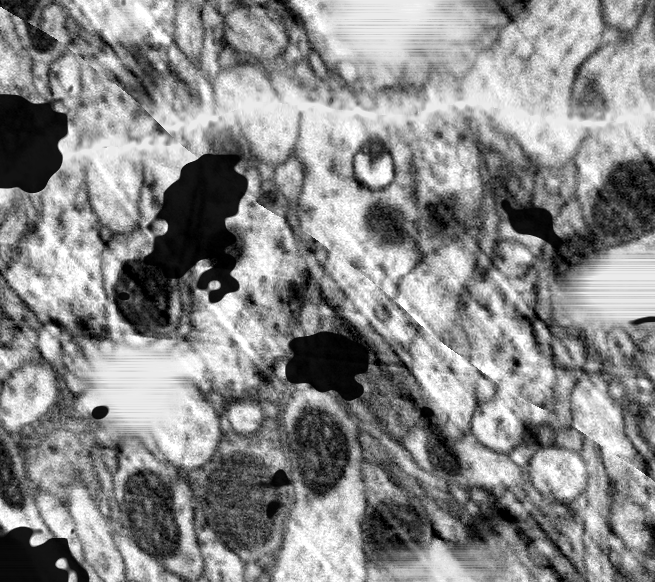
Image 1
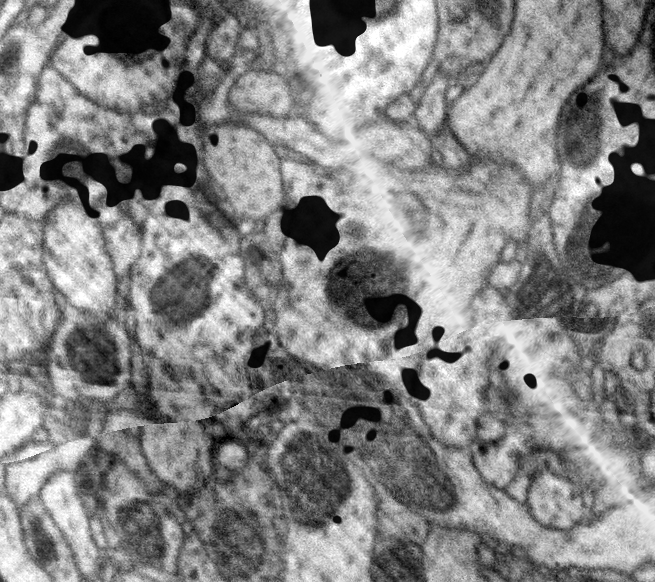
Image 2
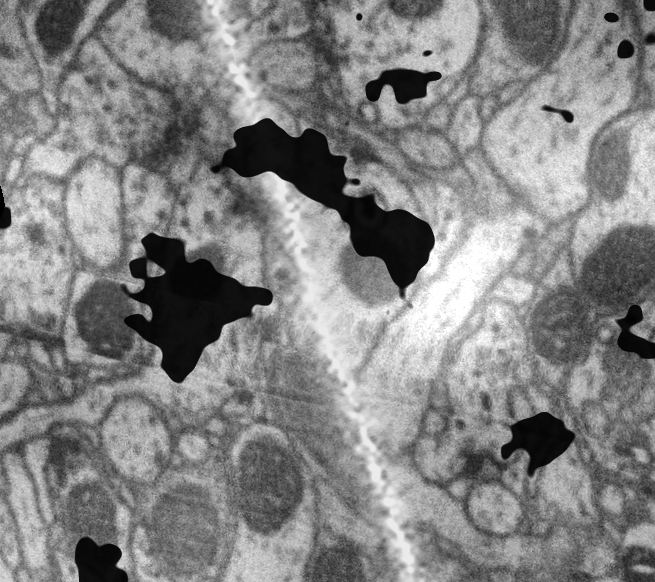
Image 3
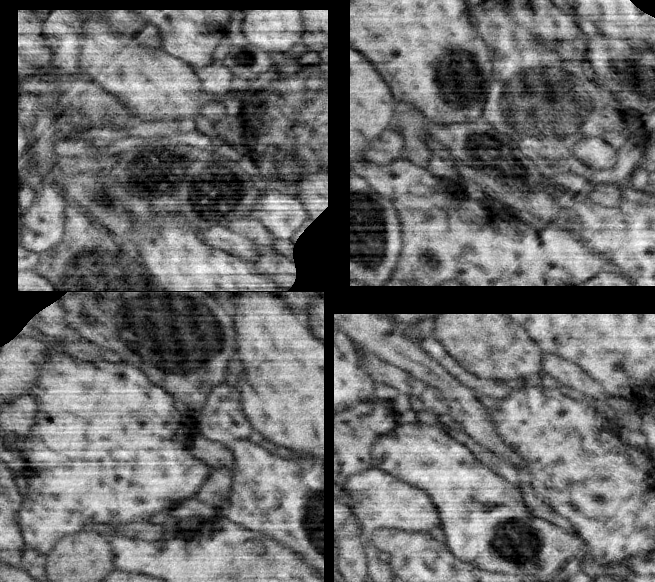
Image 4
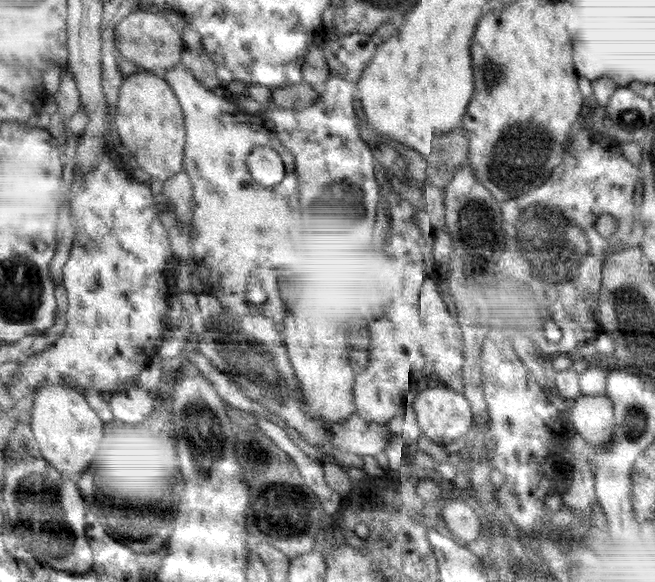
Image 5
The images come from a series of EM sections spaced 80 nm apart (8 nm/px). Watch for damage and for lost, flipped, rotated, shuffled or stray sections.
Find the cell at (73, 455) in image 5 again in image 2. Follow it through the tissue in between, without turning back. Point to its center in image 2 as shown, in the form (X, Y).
(177, 451)

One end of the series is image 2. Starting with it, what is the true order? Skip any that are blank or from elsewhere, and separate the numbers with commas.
2, 3, 1, 5, 4

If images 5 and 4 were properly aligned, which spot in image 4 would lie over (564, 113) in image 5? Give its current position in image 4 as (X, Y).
(453, 8)

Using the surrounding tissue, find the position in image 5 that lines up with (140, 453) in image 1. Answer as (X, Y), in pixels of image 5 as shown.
(24, 452)

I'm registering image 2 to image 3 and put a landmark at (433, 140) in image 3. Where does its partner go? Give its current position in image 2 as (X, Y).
(398, 137)

